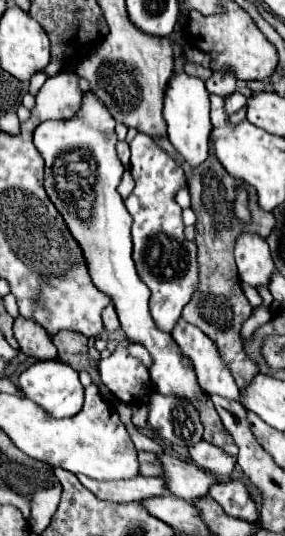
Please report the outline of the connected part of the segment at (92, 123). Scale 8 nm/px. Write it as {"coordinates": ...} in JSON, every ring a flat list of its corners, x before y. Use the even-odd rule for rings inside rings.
{"coordinates":[[83,92,83,100,75,116,67,120,47,120,39,124,33,142,45,160,45,190,51,202,63,214,71,234,79,242,83,256,87,258,93,284,113,298,121,328,127,334,127,338,143,344,153,358,153,366,149,370,153,390,161,394,183,396,193,404,197,402,195,406,199,406,197,396,201,394,201,390,199,382,195,382,195,370,191,366,191,360,187,360,187,356,181,354,177,342,169,334,157,330,147,308,149,288,137,276,131,258,133,220,117,192,123,166,115,154,115,120,109,114,107,106,103,106,103,102,93,92],[73,150,85,150,95,162,95,168,79,168,79,182,67,182,65,168,59,168,61,156]]}

